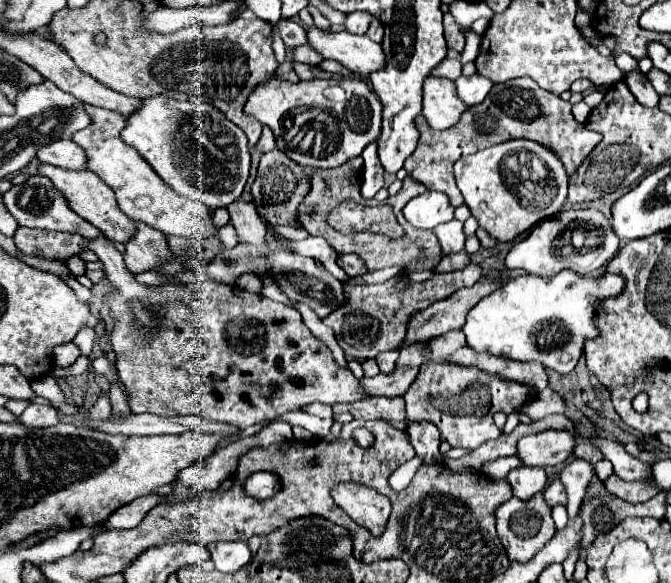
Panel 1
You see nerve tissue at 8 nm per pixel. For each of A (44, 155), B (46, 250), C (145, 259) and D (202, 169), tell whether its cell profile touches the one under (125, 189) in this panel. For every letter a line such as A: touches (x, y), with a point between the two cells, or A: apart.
A: touches (81, 149)
B: apart
C: touches (151, 226)
D: touches (150, 165)

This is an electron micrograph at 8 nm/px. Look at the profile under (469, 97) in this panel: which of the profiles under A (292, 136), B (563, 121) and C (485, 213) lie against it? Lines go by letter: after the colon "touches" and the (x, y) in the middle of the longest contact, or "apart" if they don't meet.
A: apart
B: touches (484, 99)
C: apart

